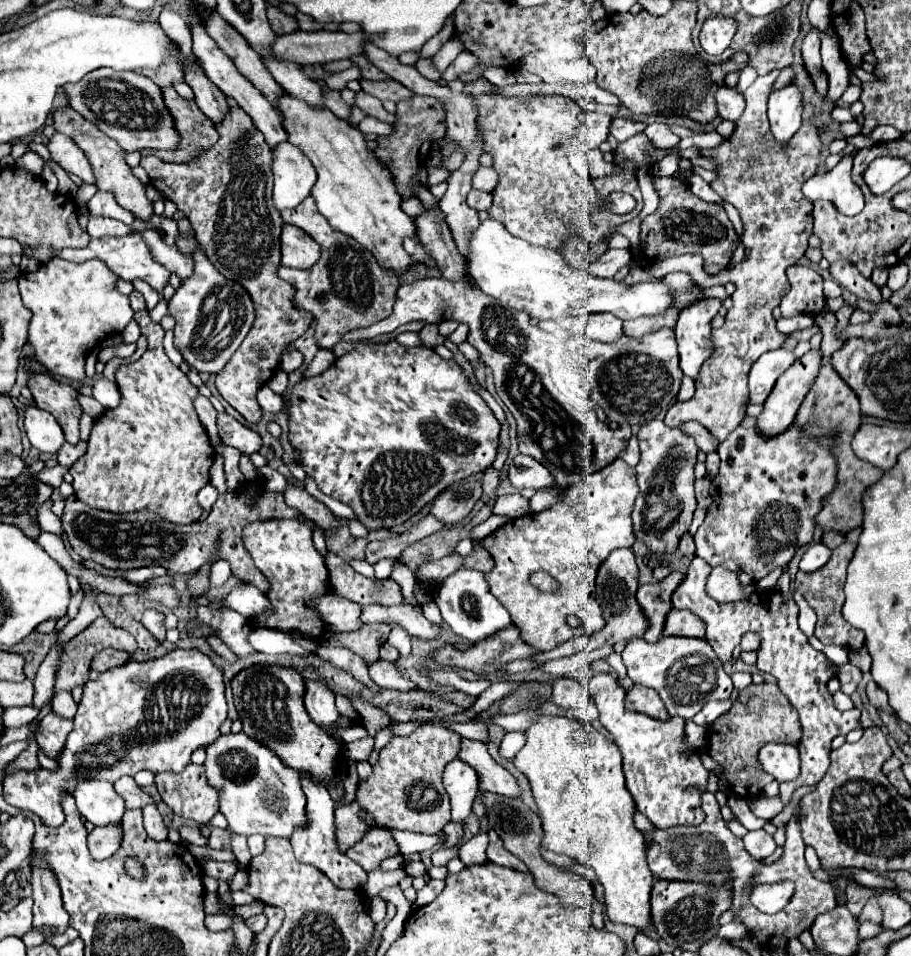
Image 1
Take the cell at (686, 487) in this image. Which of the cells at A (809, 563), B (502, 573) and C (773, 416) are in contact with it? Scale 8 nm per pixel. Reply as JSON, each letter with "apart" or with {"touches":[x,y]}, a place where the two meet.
{"A":"apart","B":{"touches":[634,502]},"C":"apart"}

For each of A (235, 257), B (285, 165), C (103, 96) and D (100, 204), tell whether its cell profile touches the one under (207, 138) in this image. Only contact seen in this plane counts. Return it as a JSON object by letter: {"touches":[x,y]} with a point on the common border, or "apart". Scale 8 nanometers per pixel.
{"A":{"touches":[192,156]},"B":"apart","C":{"touches":[173,127]},"D":"apart"}

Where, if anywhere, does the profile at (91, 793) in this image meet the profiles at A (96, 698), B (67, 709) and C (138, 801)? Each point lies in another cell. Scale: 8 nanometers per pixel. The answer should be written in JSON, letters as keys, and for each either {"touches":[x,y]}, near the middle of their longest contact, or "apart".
{"A":{"touches":[90,778]},"B":"apart","C":{"touches":[120,796]}}

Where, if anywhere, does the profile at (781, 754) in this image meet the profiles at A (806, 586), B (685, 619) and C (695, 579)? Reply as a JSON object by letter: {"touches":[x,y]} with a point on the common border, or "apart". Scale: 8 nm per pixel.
{"A":"apart","B":"apart","C":{"touches":[798,767]}}

